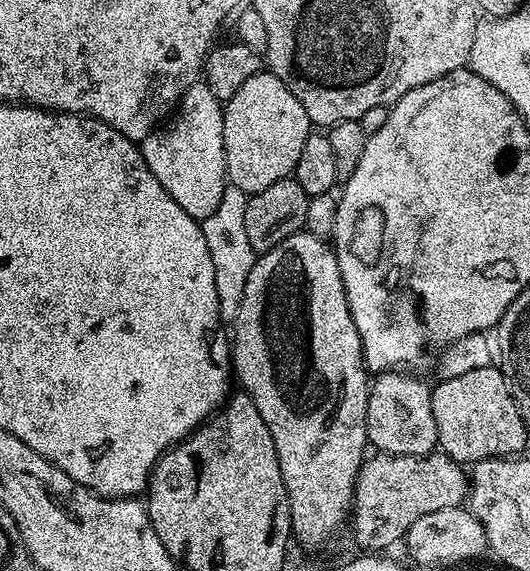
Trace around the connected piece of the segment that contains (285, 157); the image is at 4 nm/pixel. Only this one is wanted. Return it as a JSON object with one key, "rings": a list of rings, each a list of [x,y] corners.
{"rings":[[[270,71],[253,75],[253,79],[246,81],[241,91],[237,91],[237,95],[233,95],[233,99],[223,105],[223,138],[228,182],[250,195],[265,191],[265,187],[292,176],[297,167],[297,159],[301,159],[301,147],[305,147],[305,139],[312,132],[313,126],[309,115],[305,115],[305,107],[301,107],[297,95],[293,95],[293,91],[289,91],[289,87],[281,83],[281,79],[274,77]]]}

